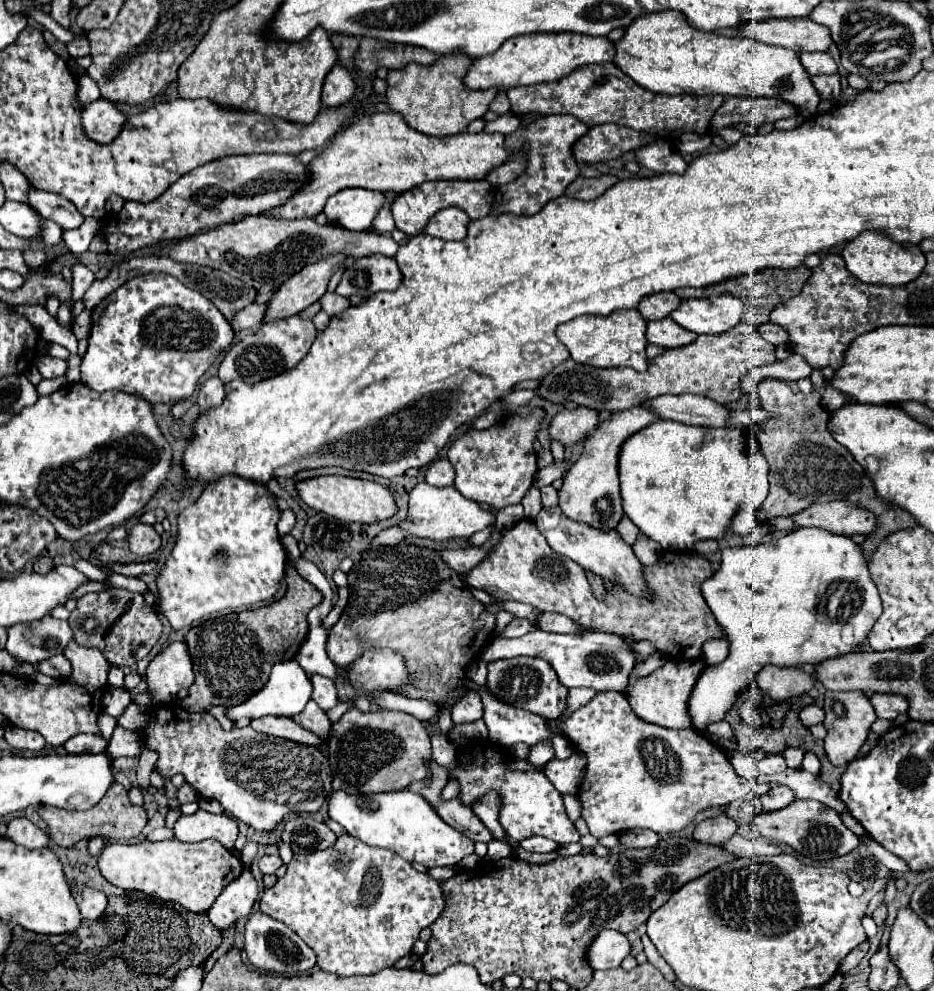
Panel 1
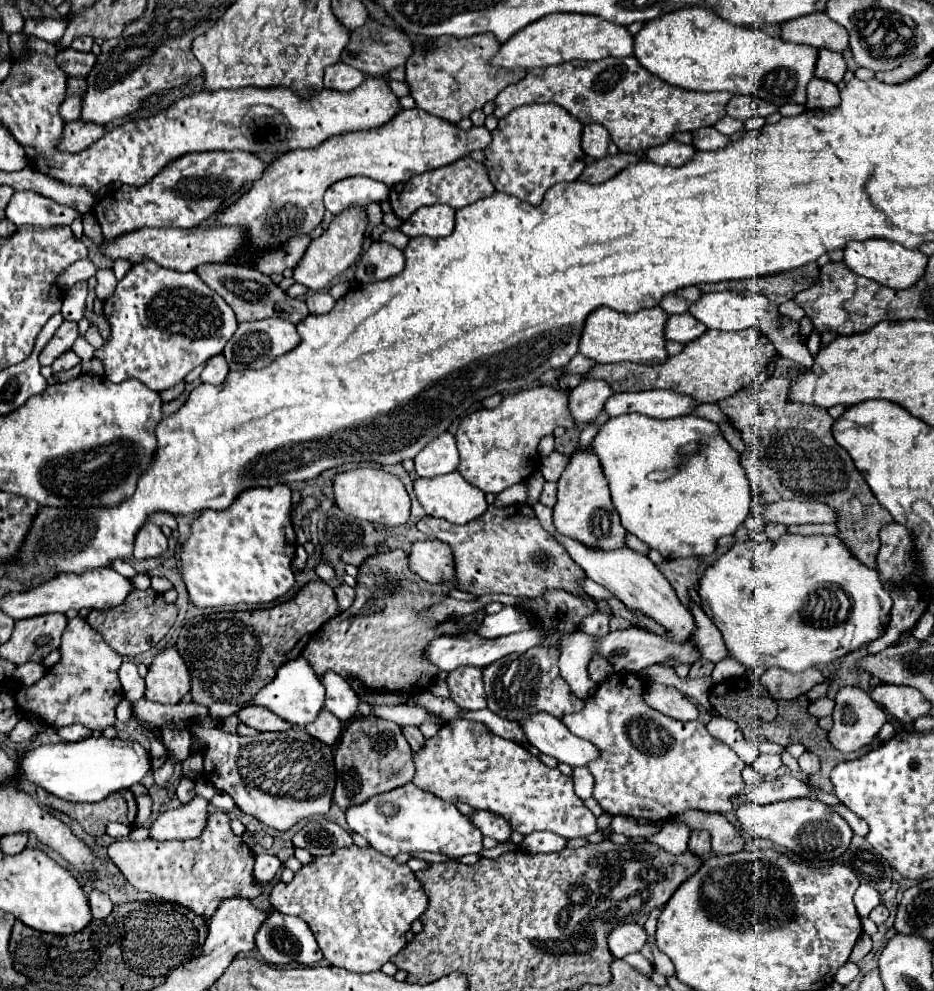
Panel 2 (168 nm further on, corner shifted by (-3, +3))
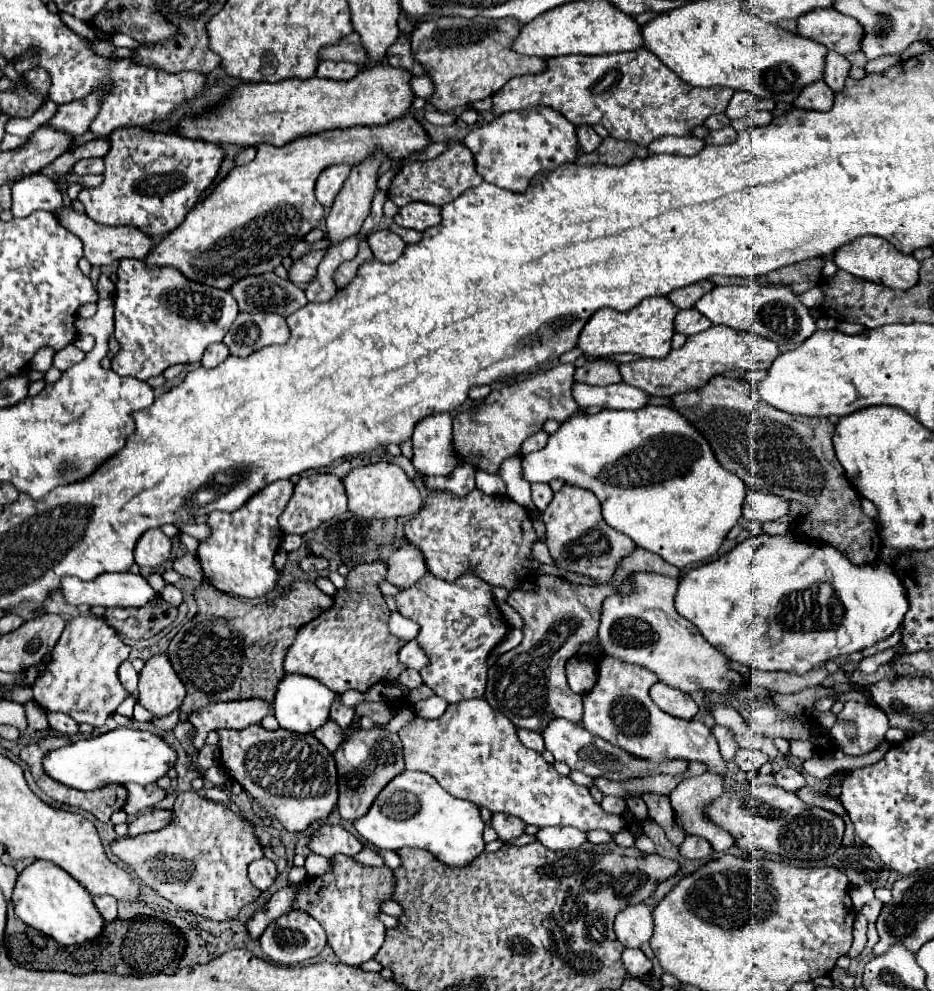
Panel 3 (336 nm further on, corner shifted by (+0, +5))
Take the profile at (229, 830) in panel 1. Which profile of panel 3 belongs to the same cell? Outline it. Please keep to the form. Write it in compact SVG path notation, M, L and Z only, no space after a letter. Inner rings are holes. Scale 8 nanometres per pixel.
M149 810L145 814L141 814L139 818L135 818L129 824L129 836L137 836L137 834L145 834L145 832L155 832L159 828L165 828L169 822L173 820L173 812L171 810Z

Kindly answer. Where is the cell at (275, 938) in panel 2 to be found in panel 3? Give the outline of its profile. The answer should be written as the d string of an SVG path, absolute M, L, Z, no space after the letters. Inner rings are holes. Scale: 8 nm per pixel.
M291 910L267 926L263 936L259 938L259 944L261 950L277 964L301 964L305 960L315 958L325 948L327 938L325 938L325 930L321 928L321 924L315 922L315 918L311 918L305 912Z

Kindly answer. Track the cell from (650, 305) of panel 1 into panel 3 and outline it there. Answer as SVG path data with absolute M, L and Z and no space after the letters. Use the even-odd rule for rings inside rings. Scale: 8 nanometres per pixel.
M703 280L703 282L695 282L691 286L685 286L685 288L677 288L675 292L671 292L667 298L681 310L687 310L691 306L695 306L695 302L705 296L709 290L713 288L713 284L709 280Z

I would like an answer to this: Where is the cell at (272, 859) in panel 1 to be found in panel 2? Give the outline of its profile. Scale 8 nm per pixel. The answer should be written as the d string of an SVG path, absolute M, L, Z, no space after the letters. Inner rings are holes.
M258 854L256 864L254 864L254 878L258 882L270 882L276 876L276 872L280 870L280 866L282 866L282 862L276 856Z

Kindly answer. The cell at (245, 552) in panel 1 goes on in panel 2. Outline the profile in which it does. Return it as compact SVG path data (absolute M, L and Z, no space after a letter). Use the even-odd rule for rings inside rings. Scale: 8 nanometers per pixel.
M286 484L272 488L254 488L240 494L234 504L222 512L204 510L192 524L192 534L182 546L180 562L190 602L198 608L216 608L226 604L268 604L284 596L294 586L292 560L296 550L296 534L290 516L292 490Z

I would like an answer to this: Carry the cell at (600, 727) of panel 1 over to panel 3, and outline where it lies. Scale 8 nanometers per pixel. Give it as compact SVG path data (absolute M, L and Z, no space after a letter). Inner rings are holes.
M603 656L597 662L599 678L591 692L583 696L583 726L619 746L619 732L623 732L623 748L637 758L667 762L667 760L687 760L687 762L701 762L707 766L707 772L715 772L723 780L727 778L729 762L723 760L717 740L711 730L701 722L689 722L681 718L673 718L667 712L659 710L655 702L649 698L649 688L655 684L657 676L641 666L631 666L611 656Z

